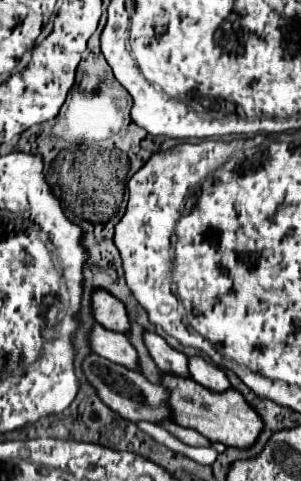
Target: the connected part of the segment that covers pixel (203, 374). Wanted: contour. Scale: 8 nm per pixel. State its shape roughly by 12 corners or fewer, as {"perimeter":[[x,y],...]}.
{"perimeter":[[189,357],[191,377],[209,391],[231,389],[225,371]]}

